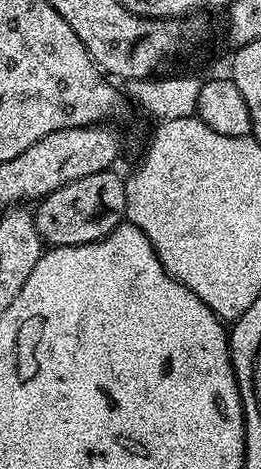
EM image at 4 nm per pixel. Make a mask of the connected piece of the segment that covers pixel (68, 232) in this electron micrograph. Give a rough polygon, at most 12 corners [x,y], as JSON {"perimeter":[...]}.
{"perimeter":[[125,177],[78,178],[39,201],[45,245],[93,244],[125,223]]}

